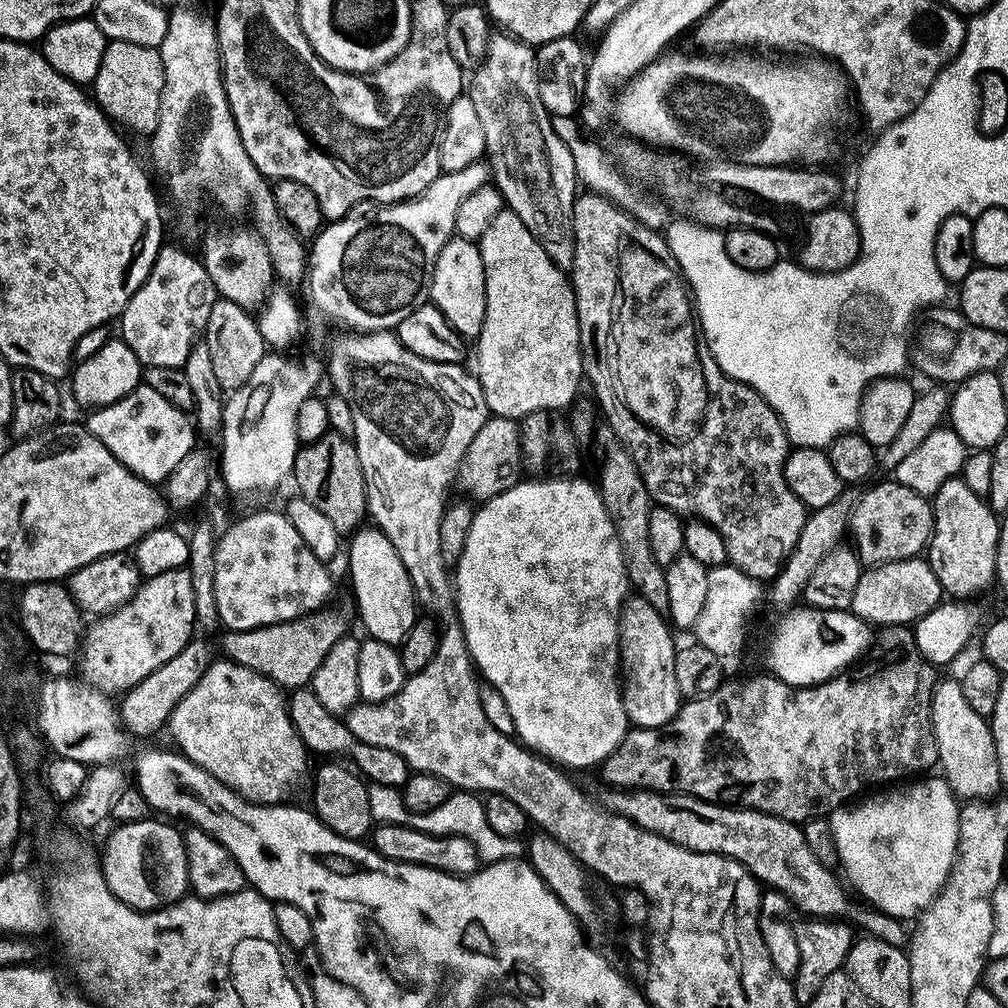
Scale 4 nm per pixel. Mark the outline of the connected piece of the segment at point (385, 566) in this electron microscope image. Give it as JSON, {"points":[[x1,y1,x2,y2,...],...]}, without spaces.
{"points":[[375,526,357,528,349,540,352,541,346,544,348,572,352,575,352,592,356,595,356,608,367,635,378,642,399,646,418,619,416,594,412,591,406,566,402,566,402,558,398,558,398,550,394,550,390,538]]}

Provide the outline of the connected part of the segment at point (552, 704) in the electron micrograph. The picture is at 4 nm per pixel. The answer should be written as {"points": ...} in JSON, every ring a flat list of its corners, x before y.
{"points":[[524,478,519,484,515,484,510,490,506,490,502,494,498,494,494,498,483,501,473,511,472,521,470,522,470,534,466,534,466,546,462,546,462,554,456,560,454,565,454,612,458,617,460,629,464,632,464,641,468,647,468,652,472,656,472,662,475,671,481,677,486,679,487,687,494,689,502,696,506,707,510,710,510,715,514,720,516,727,515,735,518,737,519,743,525,748,549,759,557,766,563,766,565,769,570,768,592,768,603,764,604,759,609,756,617,746,622,742,622,738,628,733,630,727,628,723,628,715,624,709,624,698,622,695,622,680,620,671,620,612,624,608,624,602,630,595,630,585,628,583,628,575,626,574,626,562,622,562,622,546,618,542,618,534,614,534,614,522,610,522,610,514,606,510,606,506,600,497,600,489,595,483,592,484,588,480,540,480,544,478]]}

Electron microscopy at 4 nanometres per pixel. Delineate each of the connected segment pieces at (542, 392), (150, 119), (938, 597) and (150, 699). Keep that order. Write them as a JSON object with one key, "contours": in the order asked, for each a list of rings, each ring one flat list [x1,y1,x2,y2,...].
{"contours":[[[507,206,500,209,500,212,494,218,494,222,490,222,490,226,486,226,486,234,480,236,478,243,482,254,482,266,486,274,486,314,482,322,482,330,475,341,475,344,477,343,477,369,475,368,475,371,478,373,482,394,489,413,494,416,505,416,511,420,519,421,521,418,535,412,552,412,557,410,556,408,566,407,575,398,576,391,580,388,580,380,582,384,585,379,584,363,580,353,580,327,578,326,578,314,576,313,576,293,569,277,563,269,557,267,550,256,546,254,546,250,542,250,542,246,538,246,538,238,534,238,534,234,530,234,530,230,526,230,522,218,518,218,518,214,511,212]],[[109,40,102,54,102,66,98,66,98,74,90,88,94,93,95,103,121,129,141,132,144,138,151,137,156,131,164,93,164,67,157,49,137,43]],[[913,558,878,564,861,571,850,611,869,626,912,626,942,602,942,589,927,559]],[[199,638,189,640,186,646,182,646,182,650,178,650,178,654,174,654,174,658,163,663,154,673,148,674,121,697,122,702,118,704,121,727,137,739,150,736,160,728,162,730,174,706,197,685,198,679,202,678,213,659,214,653,206,641]]]}

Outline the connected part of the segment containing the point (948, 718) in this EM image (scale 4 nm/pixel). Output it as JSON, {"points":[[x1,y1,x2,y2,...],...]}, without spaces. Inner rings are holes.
{"points":[[941,679,932,692,932,729,938,746,938,764,953,793,964,802,987,802,1001,791,1000,767,991,723,969,705,960,680]]}

